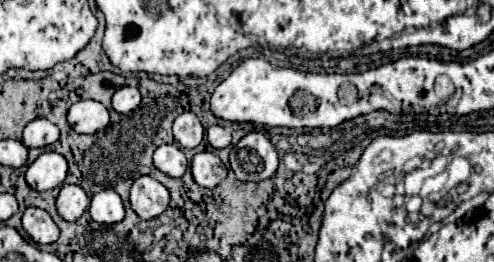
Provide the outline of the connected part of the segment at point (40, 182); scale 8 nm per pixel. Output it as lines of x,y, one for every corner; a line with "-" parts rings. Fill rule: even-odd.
43,152
29,168
27,168
27,184
33,190
51,190
57,186
63,186
63,180
67,176
67,160
59,152

